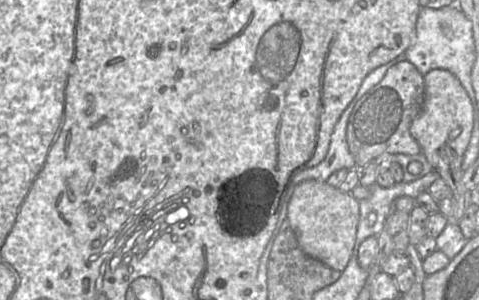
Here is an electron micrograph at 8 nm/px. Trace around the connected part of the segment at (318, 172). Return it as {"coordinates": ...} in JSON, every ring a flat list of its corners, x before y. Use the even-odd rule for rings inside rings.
{"coordinates":[[355,98,351,101,337,121,331,135,329,150,324,160,314,167,300,171,291,179,285,191,286,204,288,204,291,192,302,181,314,179,320,182,326,182,329,176,334,172,342,168,351,169,356,167,354,158,349,151,346,141,346,127,354,105]]}

